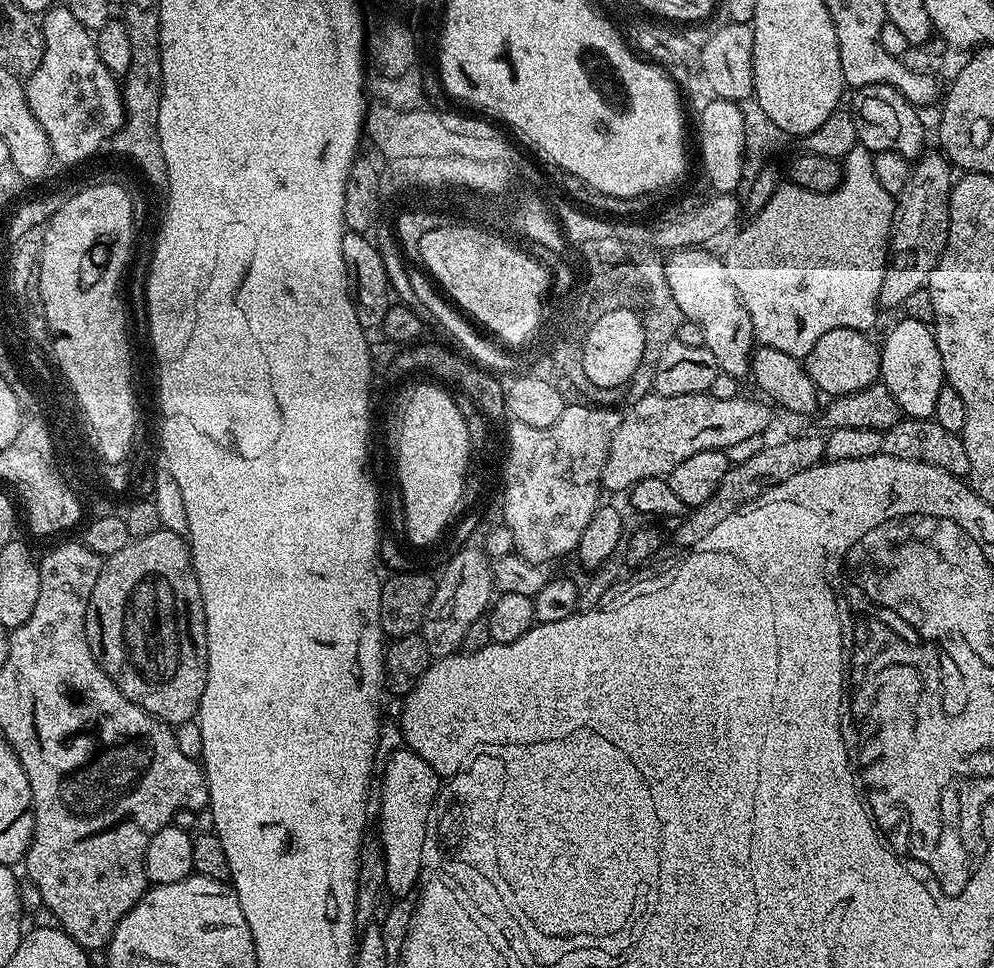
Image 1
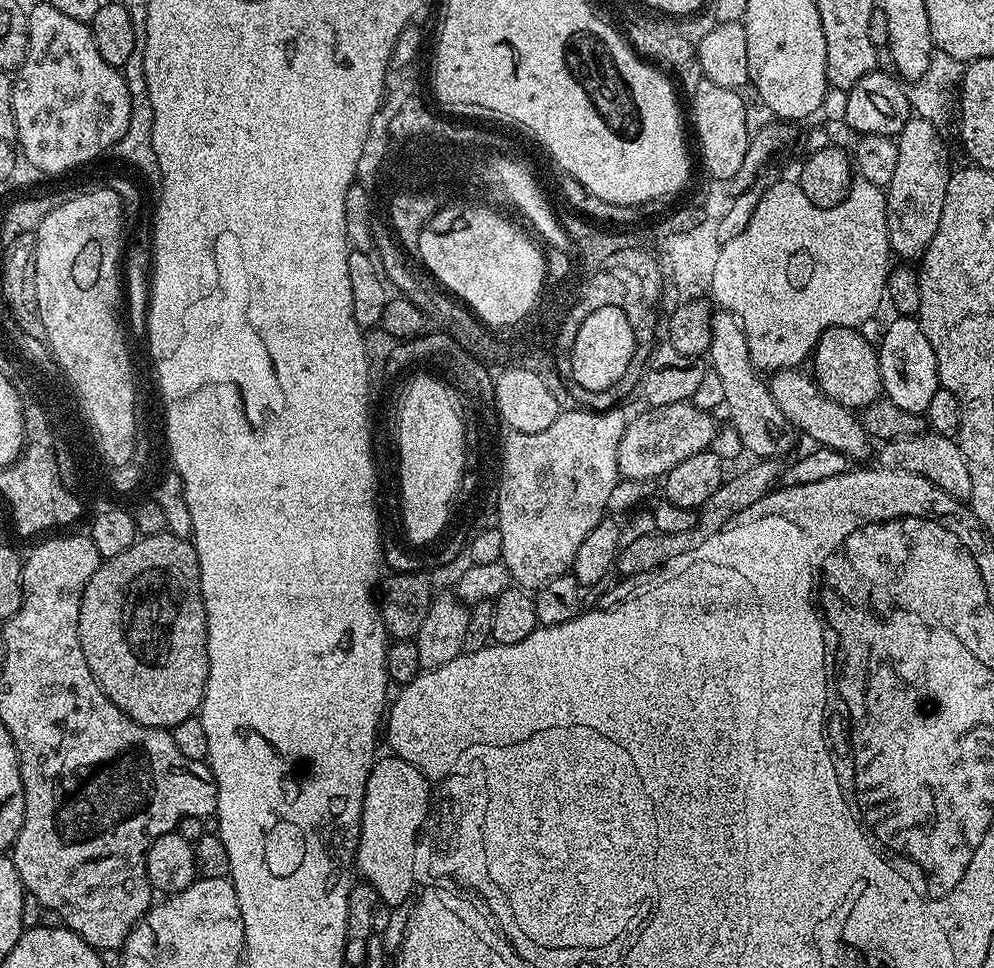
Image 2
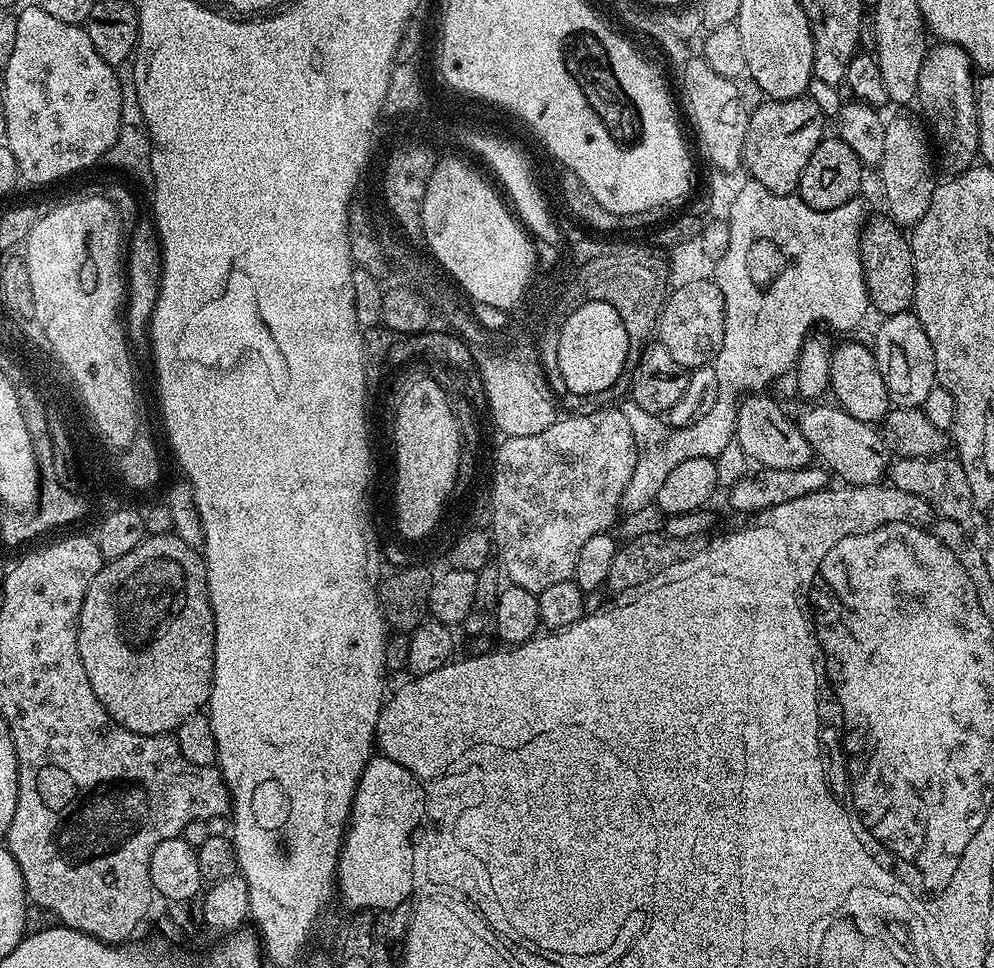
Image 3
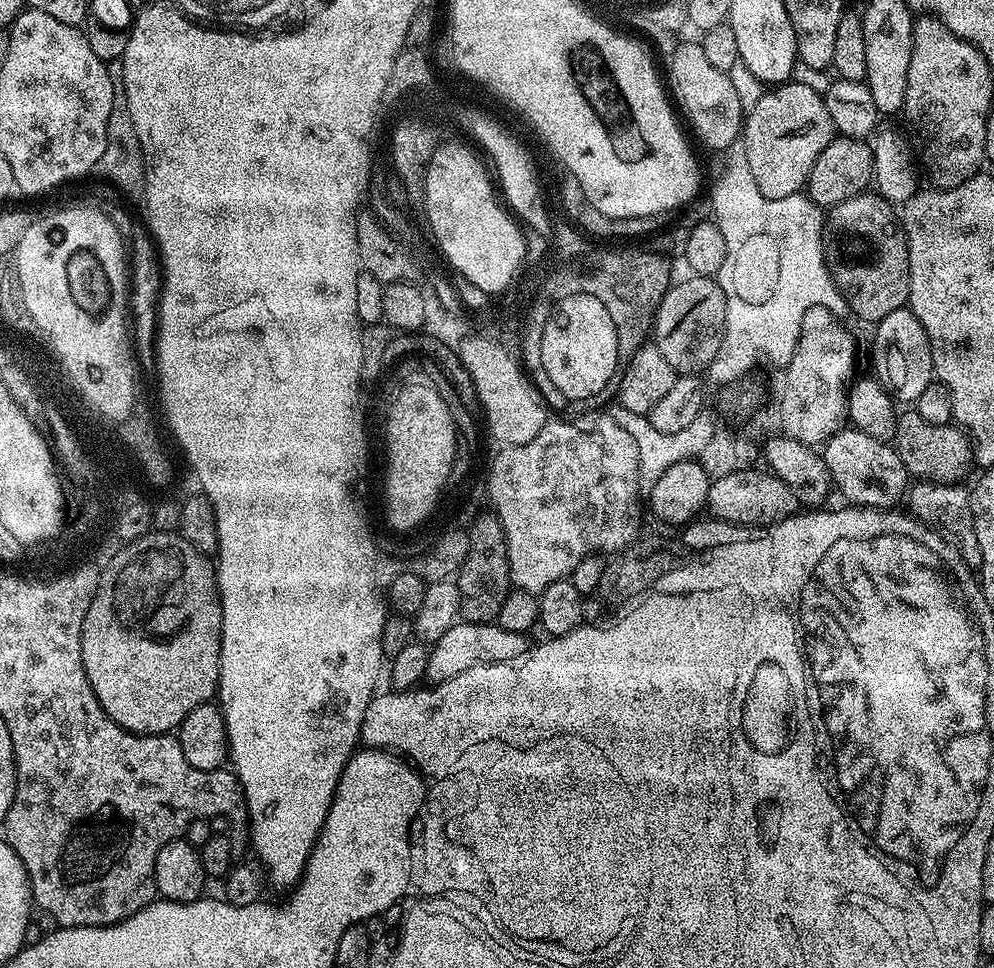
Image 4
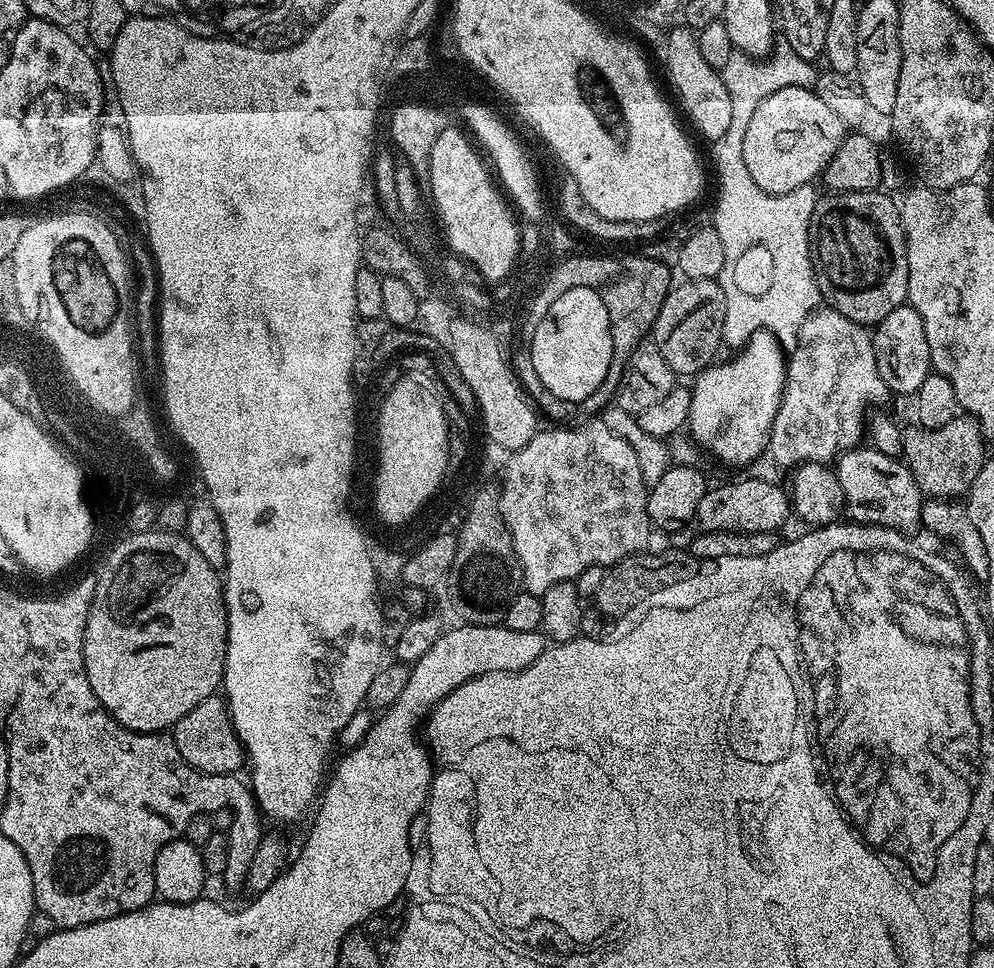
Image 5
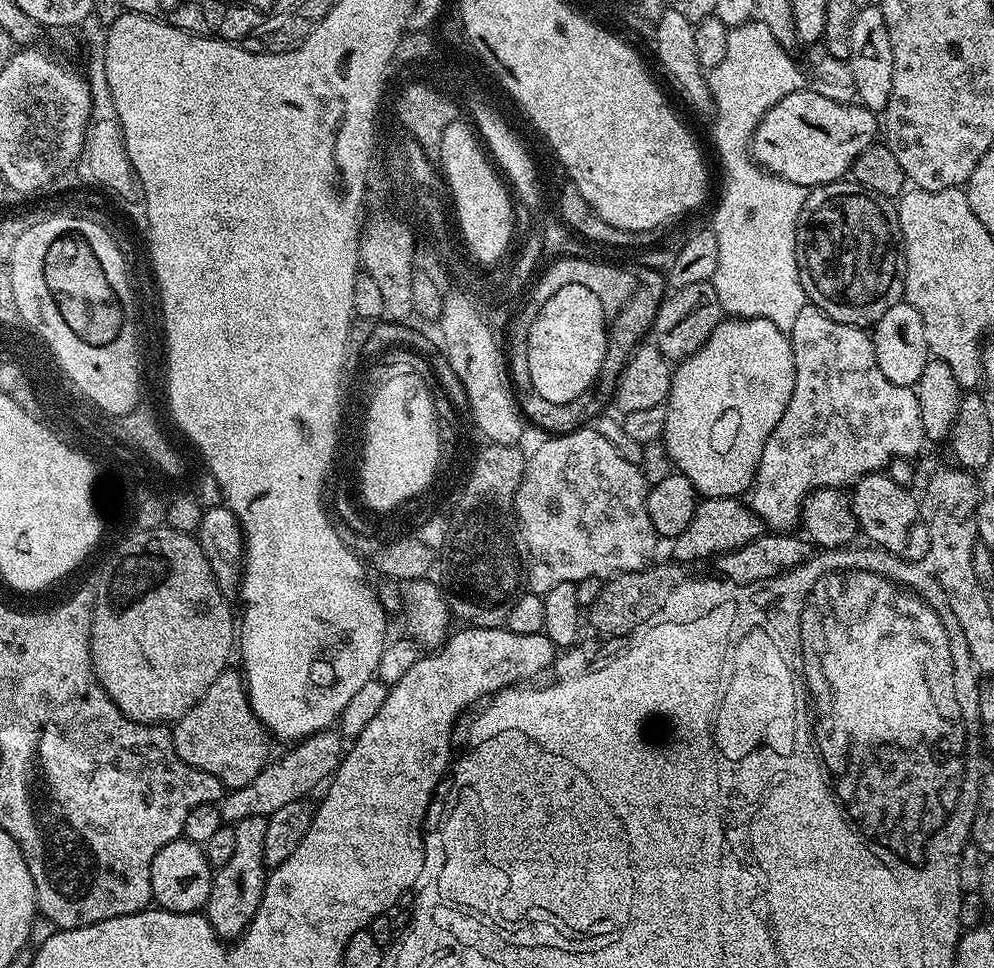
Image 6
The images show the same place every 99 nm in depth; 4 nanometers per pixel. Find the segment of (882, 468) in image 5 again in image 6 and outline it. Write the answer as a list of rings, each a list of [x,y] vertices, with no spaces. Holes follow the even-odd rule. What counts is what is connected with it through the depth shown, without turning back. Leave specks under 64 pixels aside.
[[[883,471],[871,472],[856,481],[850,492],[852,513],[856,515],[861,533],[869,536],[875,547],[894,554],[903,560],[920,562],[927,557],[930,534],[920,513],[920,501],[912,492],[894,482]]]

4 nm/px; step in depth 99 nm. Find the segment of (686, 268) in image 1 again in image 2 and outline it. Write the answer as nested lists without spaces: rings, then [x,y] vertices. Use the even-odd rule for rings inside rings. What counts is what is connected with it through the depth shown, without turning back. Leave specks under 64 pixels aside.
[[[716,310],[712,313],[711,356],[711,371],[716,372],[718,378],[722,378],[723,407],[728,408],[728,416],[732,419],[731,431],[736,432],[738,438],[742,438],[744,452],[753,452],[753,457],[756,458],[783,457],[783,452],[792,448],[794,429],[788,423],[786,414],[778,410],[778,402],[774,402],[768,389],[768,380],[761,378],[758,370],[752,365],[748,339],[731,312]]]

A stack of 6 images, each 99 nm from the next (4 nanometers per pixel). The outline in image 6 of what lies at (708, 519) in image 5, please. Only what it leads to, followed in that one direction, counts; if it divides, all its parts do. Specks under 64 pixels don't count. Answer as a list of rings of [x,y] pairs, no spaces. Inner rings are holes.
[[[735,496],[726,498],[704,498],[694,510],[694,518],[690,518],[690,526],[682,530],[671,541],[673,561],[691,566],[695,560],[711,561],[717,556],[725,556],[727,552],[736,552],[742,546],[754,542],[761,535],[762,525],[743,499]]]

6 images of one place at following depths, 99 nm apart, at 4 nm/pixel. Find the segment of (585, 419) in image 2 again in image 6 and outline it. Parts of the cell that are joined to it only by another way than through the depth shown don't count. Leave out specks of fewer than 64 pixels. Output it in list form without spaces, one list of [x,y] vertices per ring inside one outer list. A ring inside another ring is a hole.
[[[592,426],[545,441],[537,446],[533,456],[527,457],[524,481],[516,491],[516,519],[520,521],[522,544],[528,559],[527,591],[544,597],[558,582],[577,584],[582,578],[611,578],[621,572],[637,572],[649,567],[657,559],[658,537],[648,513],[650,484],[640,473],[641,465],[622,458]]]

